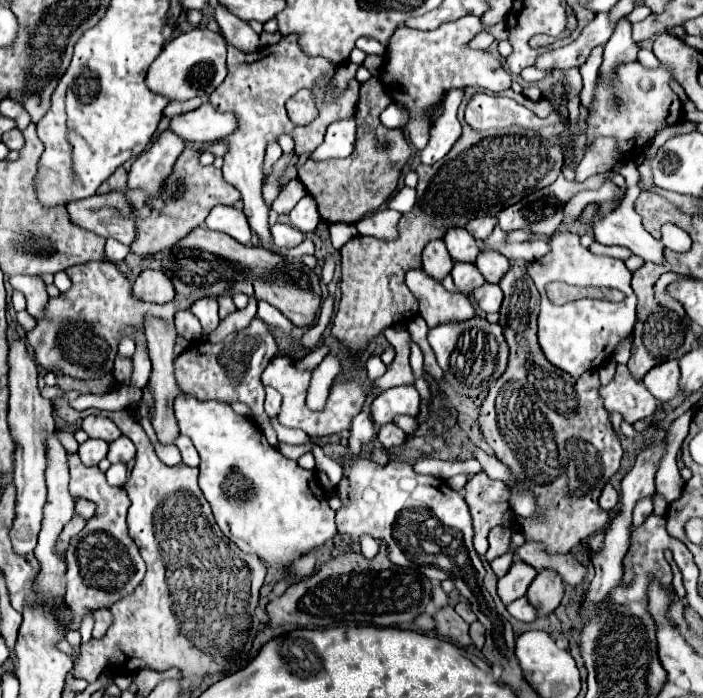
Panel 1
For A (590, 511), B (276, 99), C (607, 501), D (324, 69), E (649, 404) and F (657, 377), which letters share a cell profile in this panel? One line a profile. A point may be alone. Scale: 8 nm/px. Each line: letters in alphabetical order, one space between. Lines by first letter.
A
B D
C
E
F

